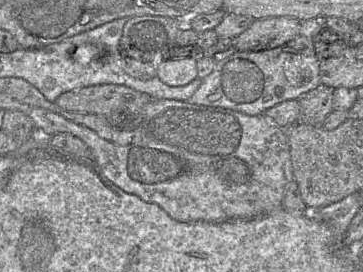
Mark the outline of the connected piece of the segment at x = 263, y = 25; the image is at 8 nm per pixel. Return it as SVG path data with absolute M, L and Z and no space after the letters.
M289 17L254 20L251 26L233 38L236 51L263 51L280 47L300 35L301 21Z

